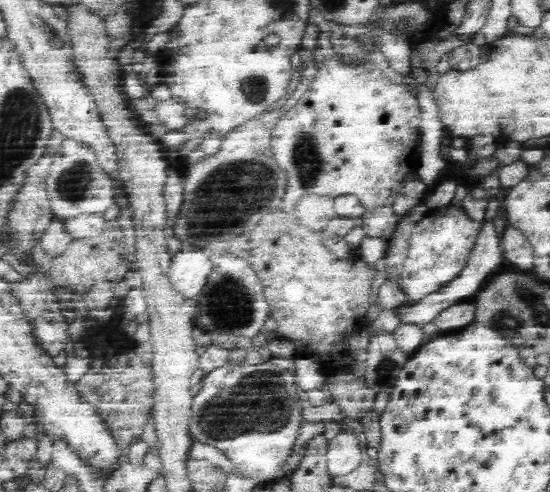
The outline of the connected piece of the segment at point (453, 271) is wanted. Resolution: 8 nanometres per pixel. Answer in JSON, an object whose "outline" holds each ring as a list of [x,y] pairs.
{"outline":[[[459,207],[431,209],[429,217],[417,221],[415,229],[410,233],[408,253],[399,281],[400,288],[408,297],[405,305],[411,306],[423,297],[439,291],[459,275],[459,271],[467,265],[481,226],[481,221],[475,221]]]}

